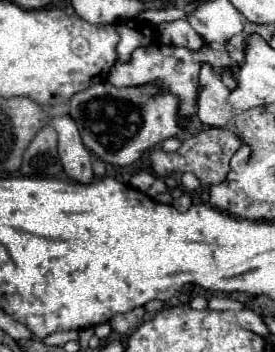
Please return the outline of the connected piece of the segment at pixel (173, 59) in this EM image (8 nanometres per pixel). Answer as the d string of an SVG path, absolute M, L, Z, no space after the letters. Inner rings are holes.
M149 45L149 47L139 47L129 63L115 63L113 73L109 71L109 83L115 87L133 87L133 85L143 85L151 81L161 81L171 93L175 93L181 99L181 117L191 117L197 113L197 87L199 87L199 67L201 63L207 61L211 63L217 71L227 71L233 69L235 65L229 59L229 53L221 53L215 49L205 47L199 53L193 53L185 47L167 47L167 45Z

